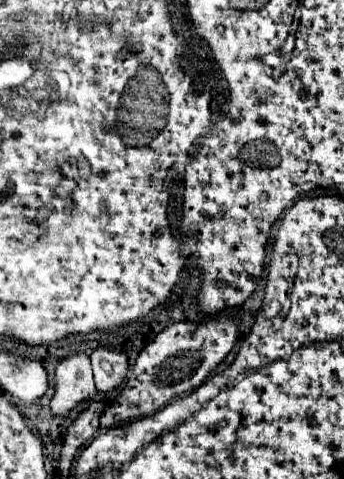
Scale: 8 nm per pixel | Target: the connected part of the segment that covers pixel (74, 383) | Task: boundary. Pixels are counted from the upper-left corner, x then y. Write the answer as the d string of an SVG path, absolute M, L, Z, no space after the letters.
M85 354L69 356L59 362L55 370L55 394L51 398L51 410L55 416L67 416L85 400L93 400L97 394L91 374L91 362Z

